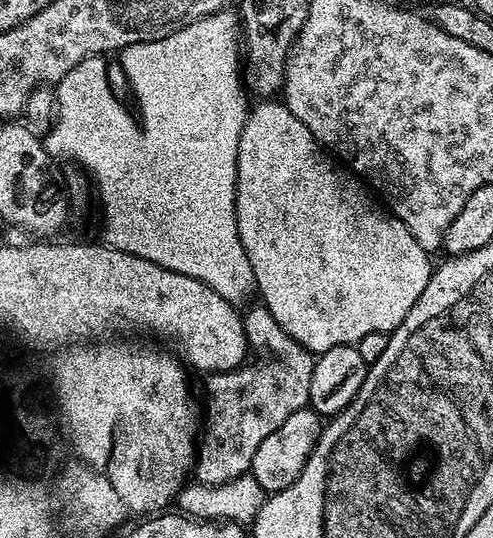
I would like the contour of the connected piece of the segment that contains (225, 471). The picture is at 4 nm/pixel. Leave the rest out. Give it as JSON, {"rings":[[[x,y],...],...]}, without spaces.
{"rings":[[[299,343],[293,346],[293,366],[289,367],[286,375],[276,379],[258,378],[250,381],[245,377],[243,371],[238,368],[228,372],[213,372],[208,375],[205,382],[205,390],[213,399],[209,402],[209,407],[203,410],[203,433],[199,438],[197,456],[195,459],[195,478],[197,482],[202,482],[207,486],[215,484],[227,484],[239,476],[249,473],[251,460],[255,460],[255,451],[259,449],[259,444],[291,416],[291,412],[299,412],[309,406],[309,393],[311,392],[311,372],[315,358],[308,350],[304,350]]]}

